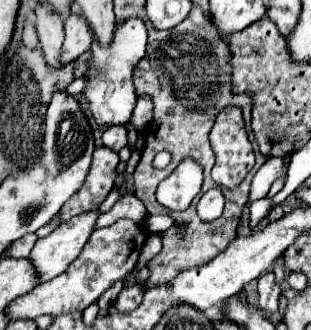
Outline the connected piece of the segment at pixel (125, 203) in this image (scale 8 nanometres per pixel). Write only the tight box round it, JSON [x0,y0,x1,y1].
[96,192,148,228]

